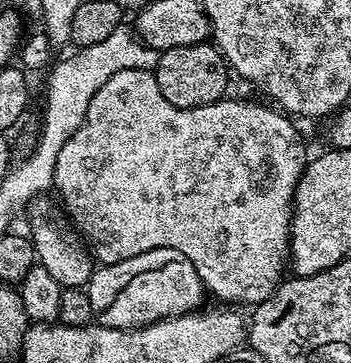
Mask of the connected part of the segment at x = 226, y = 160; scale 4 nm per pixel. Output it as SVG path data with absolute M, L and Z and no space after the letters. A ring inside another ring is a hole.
M123 69L123 73L115 73L95 97L91 97L91 105L87 105L87 117L83 125L59 149L59 161L55 161L53 187L61 194L60 206L68 220L73 224L78 235L85 240L90 255L98 264L123 261L127 257L139 257L139 253L147 253L147 249L179 249L205 282L206 292L213 295L214 300L227 305L249 303L256 305L271 297L271 293L283 282L287 271L289 257L289 223L293 219L293 194L297 188L299 177L305 171L307 154L305 143L297 132L297 127L290 116L282 113L276 106L264 107L261 103L248 103L245 99L226 97L211 105L203 105L195 109L178 109L159 93L157 76L152 70Z

